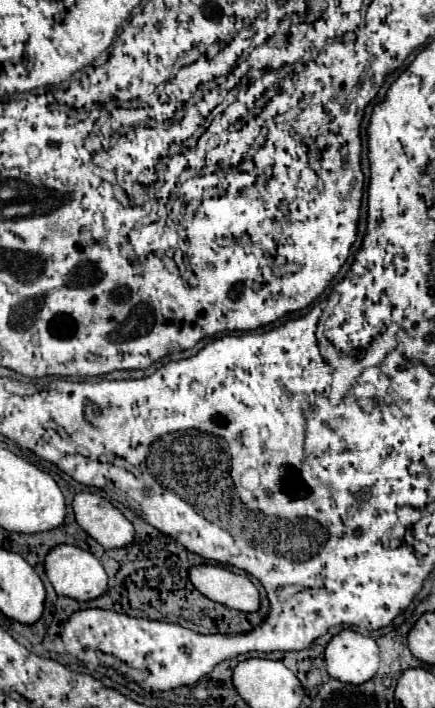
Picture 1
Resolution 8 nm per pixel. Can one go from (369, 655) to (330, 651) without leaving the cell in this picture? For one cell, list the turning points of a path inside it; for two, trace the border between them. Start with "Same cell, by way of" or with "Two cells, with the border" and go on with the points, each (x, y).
Same cell, by way of (357, 651)

